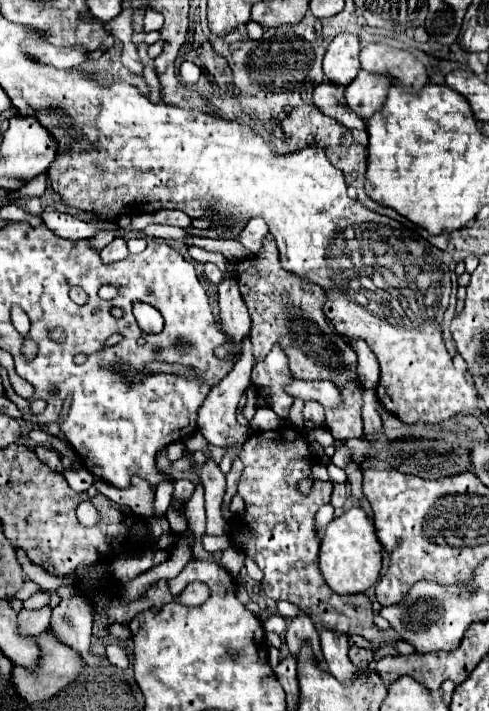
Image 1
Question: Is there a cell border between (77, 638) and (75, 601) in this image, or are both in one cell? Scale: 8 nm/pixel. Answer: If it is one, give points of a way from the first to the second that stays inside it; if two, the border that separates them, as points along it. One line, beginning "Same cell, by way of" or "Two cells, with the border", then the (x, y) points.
Same cell, by way of (80, 621)

